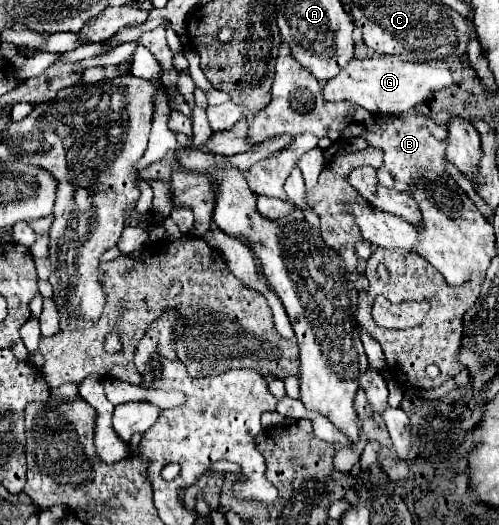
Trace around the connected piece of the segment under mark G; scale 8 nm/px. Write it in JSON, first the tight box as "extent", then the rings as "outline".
{"extent":[322,59,456,113],"outline":[[[354,59],[332,81],[326,83],[322,93],[328,101],[352,101],[372,113],[404,113],[426,101],[430,93],[454,87],[456,81],[452,75],[452,69],[432,63],[410,63],[400,59]]]}

